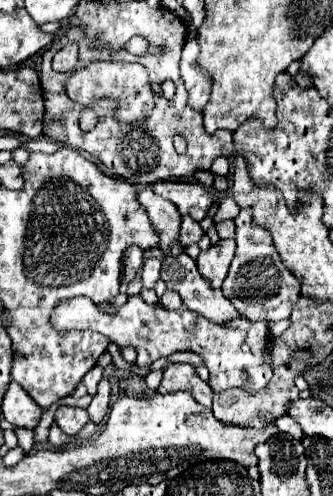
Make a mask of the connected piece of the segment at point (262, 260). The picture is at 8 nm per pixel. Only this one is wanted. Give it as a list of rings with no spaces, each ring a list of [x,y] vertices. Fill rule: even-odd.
[[[243,208],[239,216],[235,218],[235,240],[237,240],[237,252],[231,262],[229,274],[221,286],[223,294],[229,296],[229,300],[235,304],[235,308],[253,322],[279,322],[287,320],[291,316],[293,306],[297,304],[297,284],[301,284],[293,272],[283,264],[281,256],[273,248],[271,234],[253,224],[251,212]]]

